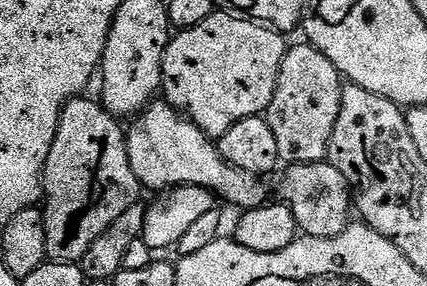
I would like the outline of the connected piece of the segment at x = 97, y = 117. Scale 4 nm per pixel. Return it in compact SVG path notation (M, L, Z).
M83 94L66 103L56 130L56 142L48 150L48 162L42 171L42 190L44 193L44 211L48 230L47 261L56 264L80 262L88 254L88 246L128 210L128 206L139 203L140 185L136 174L132 174L132 162L128 162L126 132L121 128L119 117L114 116L97 99L89 100Z

